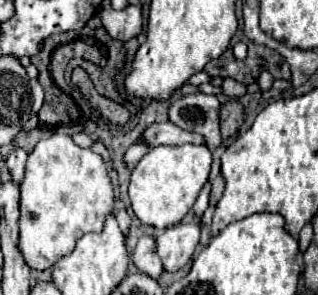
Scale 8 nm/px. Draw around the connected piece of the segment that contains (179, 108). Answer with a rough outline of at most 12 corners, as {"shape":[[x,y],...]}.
{"shape":[[216,95],[172,101],[168,121],[220,145]]}

